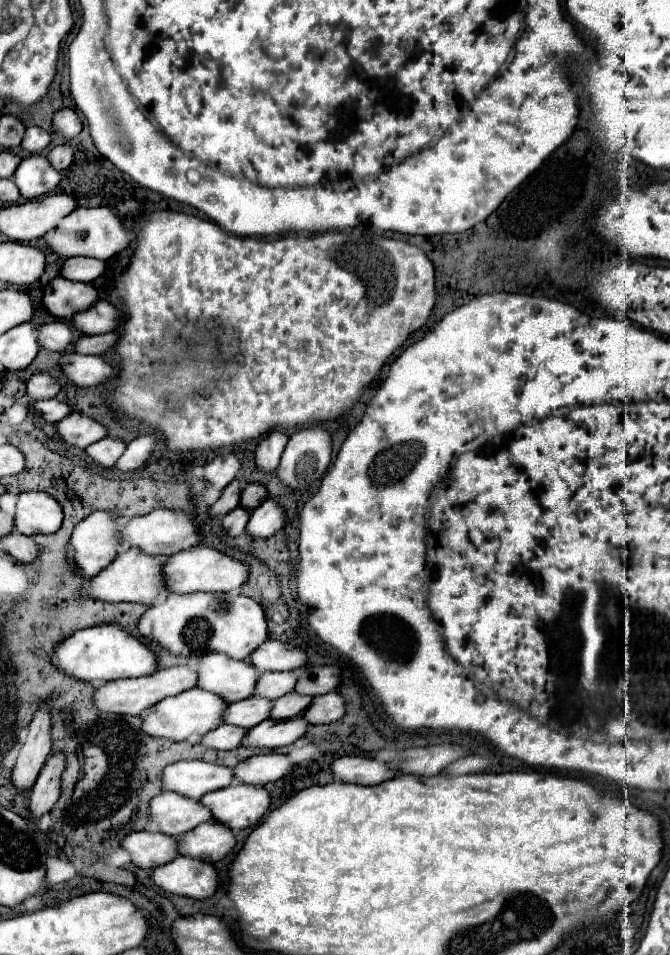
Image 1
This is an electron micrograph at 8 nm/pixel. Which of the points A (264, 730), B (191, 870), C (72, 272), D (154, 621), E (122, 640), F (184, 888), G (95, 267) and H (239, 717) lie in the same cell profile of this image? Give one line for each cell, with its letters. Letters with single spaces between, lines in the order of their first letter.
A
B F
C G
D
E
H

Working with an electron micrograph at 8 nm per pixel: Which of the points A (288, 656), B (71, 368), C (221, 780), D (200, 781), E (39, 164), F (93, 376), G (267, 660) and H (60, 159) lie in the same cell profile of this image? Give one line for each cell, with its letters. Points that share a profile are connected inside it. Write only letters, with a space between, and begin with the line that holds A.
A G
B F
C D
E
H

